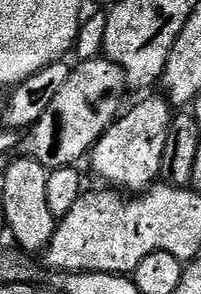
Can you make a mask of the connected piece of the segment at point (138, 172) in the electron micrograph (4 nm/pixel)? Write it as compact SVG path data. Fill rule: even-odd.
M164 96L145 98L127 110L93 147L93 170L105 181L102 183L110 187L120 188L125 192L144 192L162 177L163 148L167 148L167 136L175 110Z

